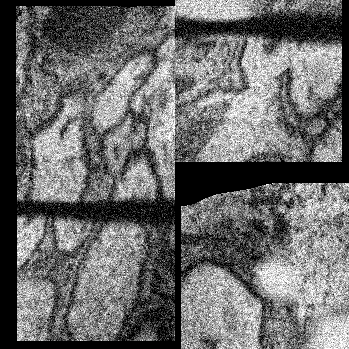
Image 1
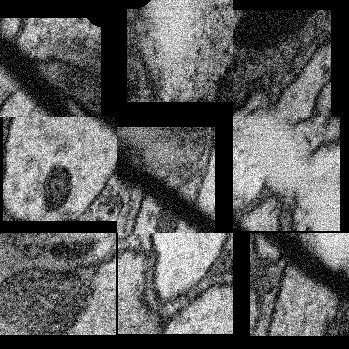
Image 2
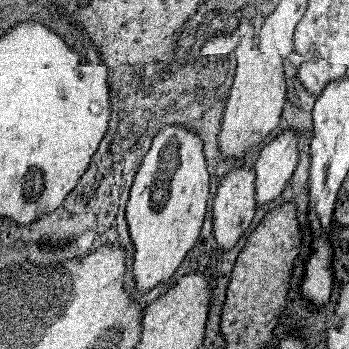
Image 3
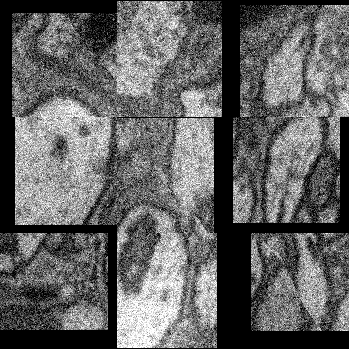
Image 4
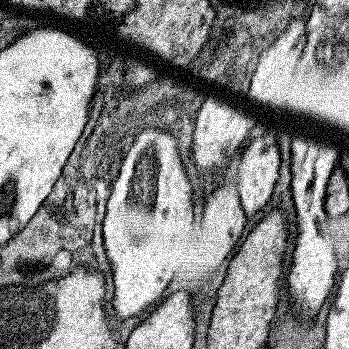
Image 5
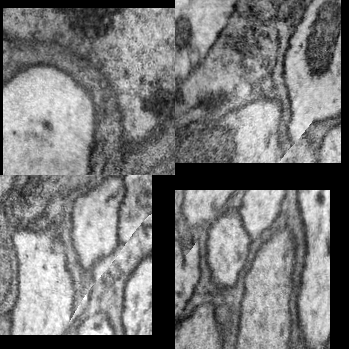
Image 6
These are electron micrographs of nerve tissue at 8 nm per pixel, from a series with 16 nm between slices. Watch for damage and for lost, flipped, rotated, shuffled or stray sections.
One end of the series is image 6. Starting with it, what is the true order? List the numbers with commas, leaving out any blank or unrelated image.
6, 5, 4, 3, 2, 1

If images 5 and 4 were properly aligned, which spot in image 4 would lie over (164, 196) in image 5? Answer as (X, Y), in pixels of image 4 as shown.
(158, 260)

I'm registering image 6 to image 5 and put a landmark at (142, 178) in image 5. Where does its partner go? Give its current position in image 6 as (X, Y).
(325, 22)

